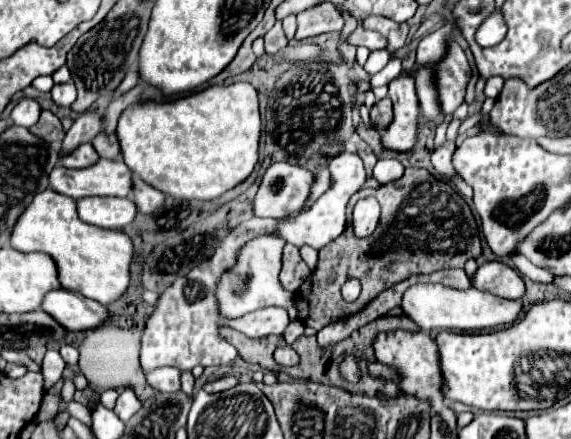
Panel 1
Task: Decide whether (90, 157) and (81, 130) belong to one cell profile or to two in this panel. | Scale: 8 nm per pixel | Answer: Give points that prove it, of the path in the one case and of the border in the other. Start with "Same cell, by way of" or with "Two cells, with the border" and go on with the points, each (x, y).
Two cells, with the border (60, 152), (72, 152), (72, 150), (75, 150), (78, 146), (80, 146), (80, 144), (91, 141)

